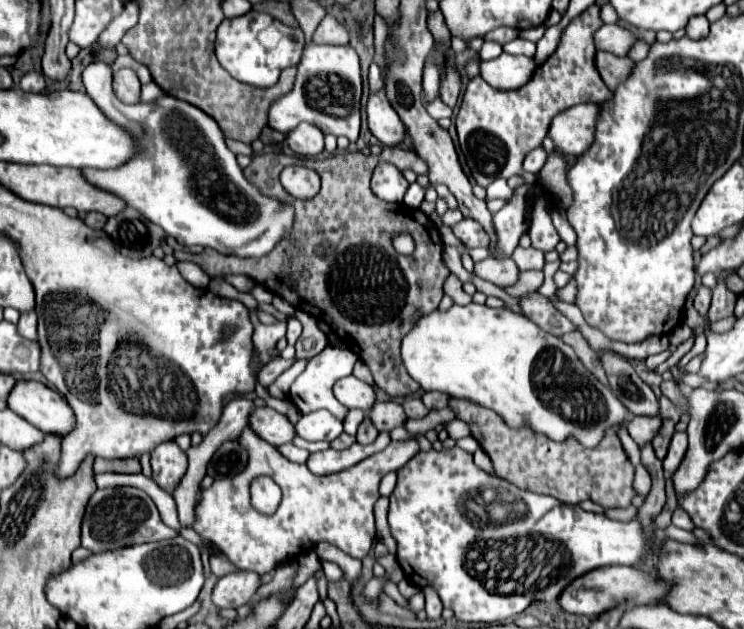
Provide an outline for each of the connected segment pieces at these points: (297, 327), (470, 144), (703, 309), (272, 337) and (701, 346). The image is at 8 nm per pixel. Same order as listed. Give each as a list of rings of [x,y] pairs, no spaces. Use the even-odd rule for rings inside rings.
[[[290,317],[290,319],[288,319],[288,333],[286,333],[288,345],[294,345],[296,339],[300,337],[300,333],[302,333],[302,323],[300,323],[296,317]]]
[[[590,5],[584,13],[574,17],[562,31],[556,51],[520,89],[498,91],[490,87],[482,77],[474,77],[468,83],[454,125],[460,139],[460,149],[478,185],[488,187],[498,177],[508,179],[512,175],[522,175],[526,183],[534,187],[536,177],[524,175],[520,167],[528,151],[542,145],[552,115],[558,115],[560,111],[580,103],[602,103],[604,99],[612,97],[612,91],[604,85],[594,65],[596,47],[592,35],[600,25],[600,9],[596,5]]]
[[[700,287],[696,299],[694,299],[694,307],[700,315],[706,315],[708,313],[708,307],[710,307],[710,297],[712,297],[712,291],[708,287]]]
[[[276,319],[276,323],[272,325],[262,325],[262,323],[254,323],[254,345],[260,351],[260,361],[266,363],[270,361],[270,351],[276,345],[278,339],[284,337],[286,331],[286,319]]]
[[[701,334],[697,336],[693,348],[680,360],[678,365],[681,365],[681,368],[684,368],[693,357],[705,351],[706,345],[706,335]]]

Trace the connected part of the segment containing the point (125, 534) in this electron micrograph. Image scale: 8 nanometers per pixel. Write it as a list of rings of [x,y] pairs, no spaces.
[[[114,487],[114,489],[98,489],[86,507],[86,515],[82,521],[82,547],[92,553],[122,549],[138,543],[172,539],[178,533],[162,523],[154,501],[136,487]]]

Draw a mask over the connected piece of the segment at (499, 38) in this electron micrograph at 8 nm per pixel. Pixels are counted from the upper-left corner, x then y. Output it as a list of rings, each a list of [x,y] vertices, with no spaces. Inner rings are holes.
[[[496,27],[494,31],[490,31],[490,33],[484,35],[486,41],[496,41],[496,43],[500,43],[500,45],[512,41],[514,37],[516,37],[516,35],[514,35],[514,29],[512,29],[512,27]]]

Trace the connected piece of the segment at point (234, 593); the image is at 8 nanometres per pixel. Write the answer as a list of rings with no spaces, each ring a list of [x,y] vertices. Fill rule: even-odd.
[[[252,571],[224,575],[212,591],[212,603],[218,609],[238,609],[240,605],[254,599],[258,587],[260,587],[260,575]]]

